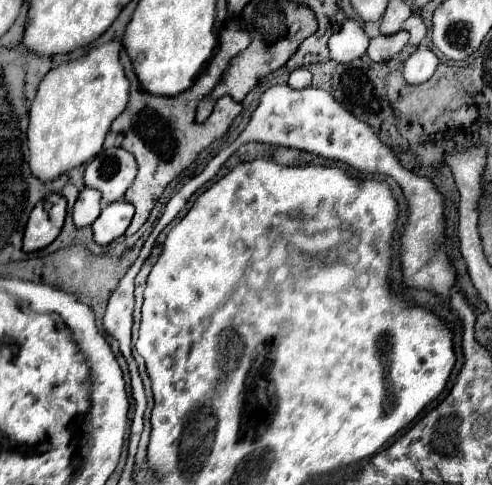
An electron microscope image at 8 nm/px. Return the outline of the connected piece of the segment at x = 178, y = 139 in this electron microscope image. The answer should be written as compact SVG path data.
M241 17L227 19L219 33L219 49L213 55L213 59L209 61L207 69L197 77L193 87L189 87L187 91L183 91L175 97L163 97L163 95L153 95L153 93L145 91L133 71L127 51L123 49L121 63L131 81L131 97L129 97L129 105L125 107L123 115L119 115L119 119L115 119L115 123L111 125L111 131L125 133L121 147L127 149L137 159L137 165L139 165L139 173L123 197L125 201L135 205L135 217L133 217L131 225L127 227L125 235L133 235L147 221L151 209L155 207L155 203L161 197L161 193L165 191L165 187L183 169L187 169L201 155L203 149L207 149L215 139L221 139L227 133L227 129L231 127L233 119L241 113L241 109L243 109L241 103L233 101L231 97L223 97L223 99L219 99L219 103L215 105L213 113L209 115L209 119L205 123L195 123L195 109L197 109L199 101L213 91L213 87L221 79L223 71L227 69L229 61L237 53L241 53L249 43L251 43L251 35L249 35L245 23L241 21Z

